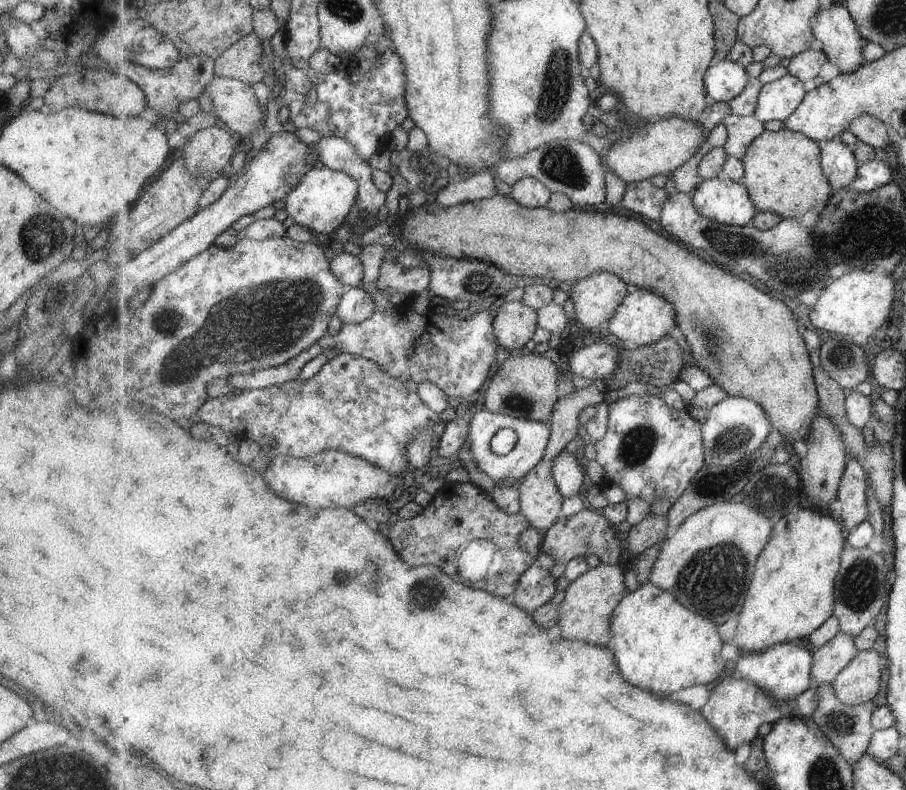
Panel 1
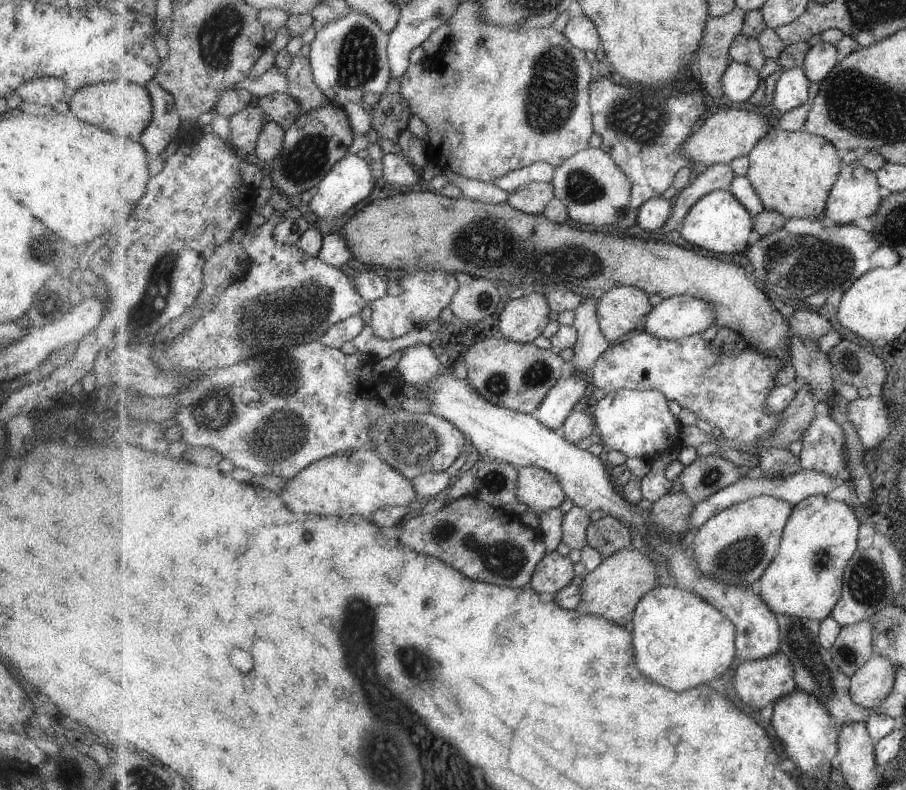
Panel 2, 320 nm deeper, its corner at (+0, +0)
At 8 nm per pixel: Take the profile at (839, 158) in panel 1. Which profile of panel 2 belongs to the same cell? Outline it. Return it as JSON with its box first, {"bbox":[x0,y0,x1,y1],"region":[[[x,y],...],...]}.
{"bbox":[821,162,885,225],"region":[[[862,162],[845,165],[839,173],[839,178],[830,192],[826,211],[821,217],[824,225],[851,225],[857,218],[873,218],[881,208],[885,191],[880,184],[877,173],[868,169]]]}

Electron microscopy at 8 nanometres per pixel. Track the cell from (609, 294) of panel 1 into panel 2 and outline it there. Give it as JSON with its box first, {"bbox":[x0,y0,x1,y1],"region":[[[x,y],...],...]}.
{"bbox":[600,285,652,342],"region":[[[619,285],[607,290],[600,298],[600,327],[609,342],[617,342],[629,332],[643,328],[652,310],[648,292],[634,286]]]}

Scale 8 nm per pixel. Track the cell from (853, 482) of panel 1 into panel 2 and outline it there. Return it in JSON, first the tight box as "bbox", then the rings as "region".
{"bbox":[800,414,846,478],"region":[[[829,414],[816,416],[809,429],[802,436],[804,444],[800,459],[805,469],[817,469],[834,477],[846,478],[846,436],[842,426],[835,422]]]}

